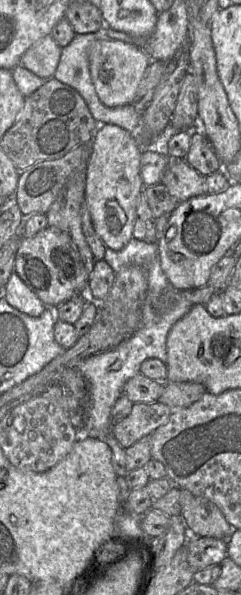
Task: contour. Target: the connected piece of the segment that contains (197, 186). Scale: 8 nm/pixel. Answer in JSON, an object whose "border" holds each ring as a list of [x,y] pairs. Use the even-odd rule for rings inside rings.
{"border":[[[171,159],[162,177],[169,193],[178,203],[206,194],[206,178],[185,159]]]}

